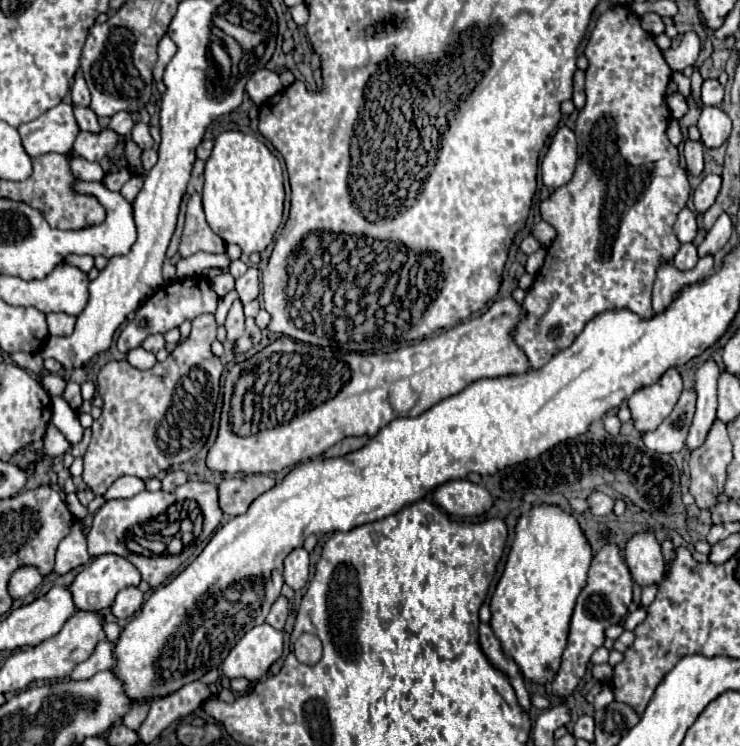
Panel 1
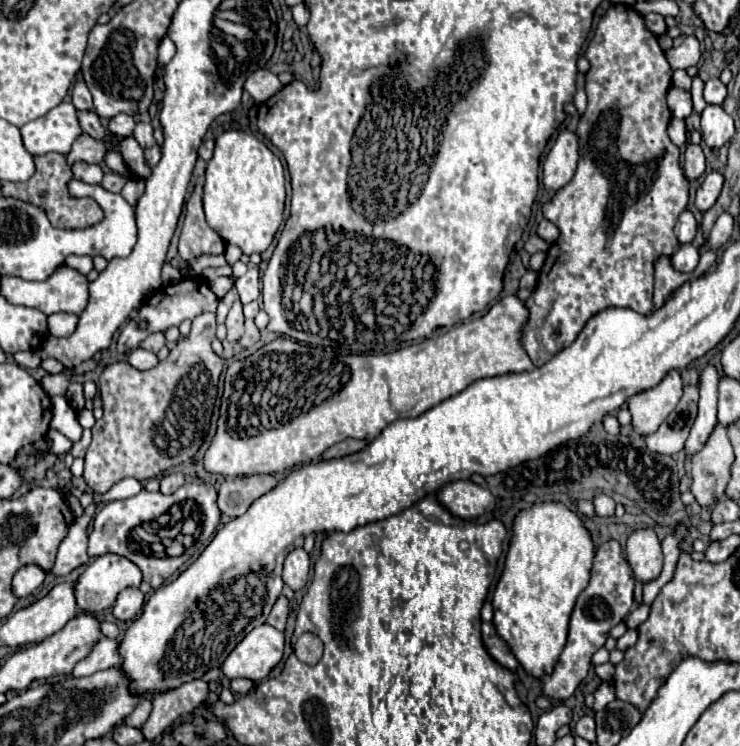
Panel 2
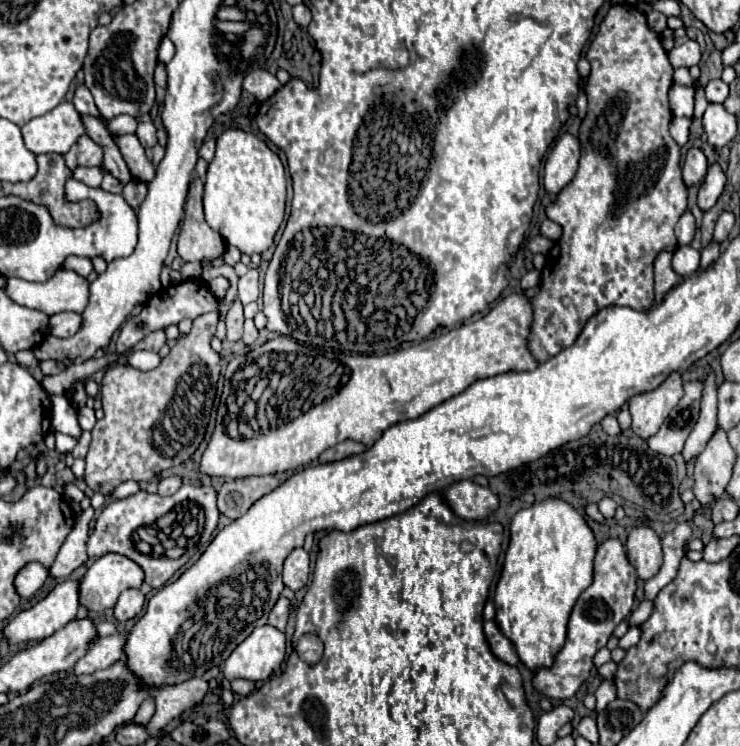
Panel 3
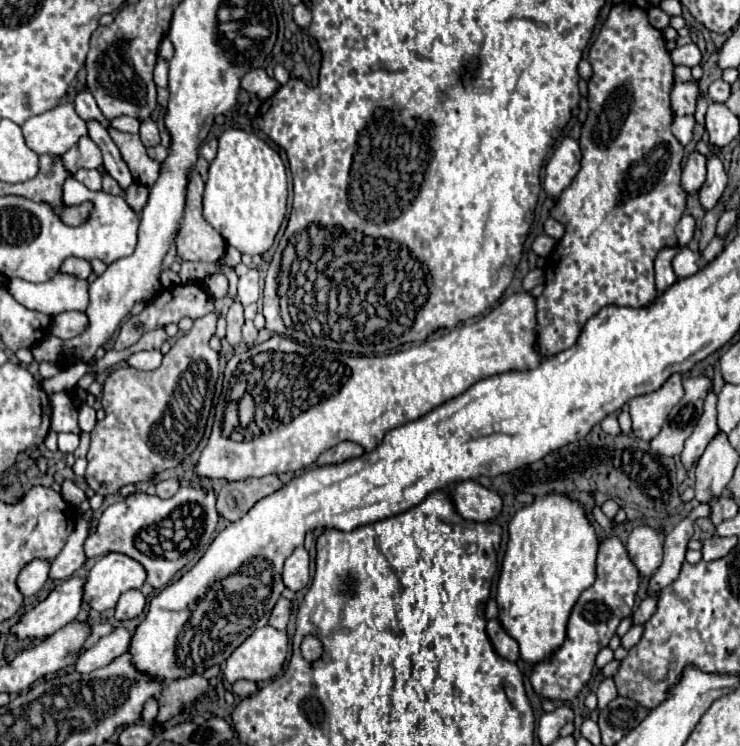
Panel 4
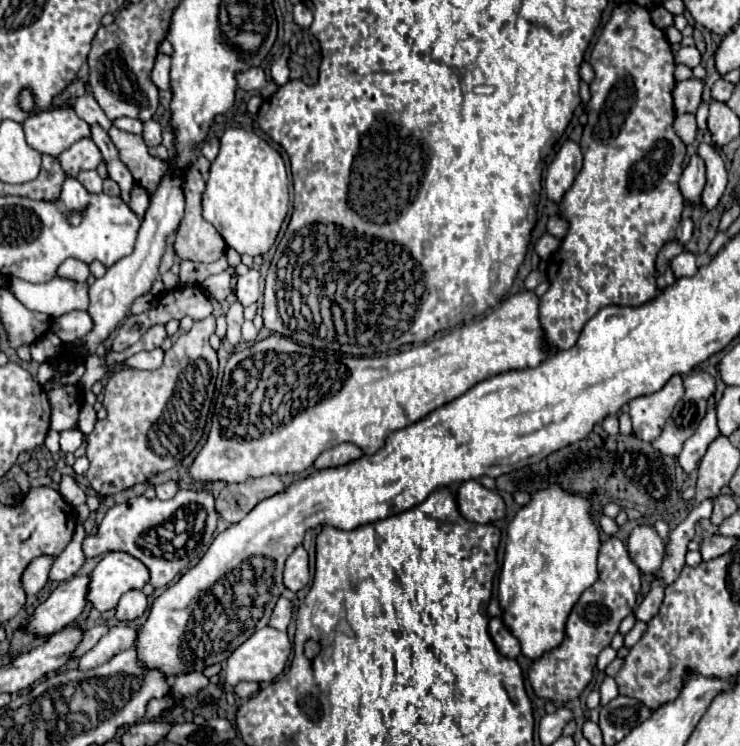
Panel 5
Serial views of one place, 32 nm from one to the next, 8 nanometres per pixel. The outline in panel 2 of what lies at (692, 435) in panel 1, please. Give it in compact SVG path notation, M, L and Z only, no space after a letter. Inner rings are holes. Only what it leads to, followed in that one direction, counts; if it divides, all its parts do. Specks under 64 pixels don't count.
M708 364L700 370L700 378L698 378L698 392L700 392L700 400L698 400L698 416L694 420L694 426L690 430L690 436L686 440L686 454L698 452L704 446L704 440L708 440L712 428L716 426L717 405L718 405L718 370L716 366Z

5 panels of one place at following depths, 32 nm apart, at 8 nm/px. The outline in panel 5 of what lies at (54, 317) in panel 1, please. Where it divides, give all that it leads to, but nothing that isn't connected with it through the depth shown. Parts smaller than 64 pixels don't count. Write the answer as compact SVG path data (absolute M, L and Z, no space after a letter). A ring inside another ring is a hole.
M80 310L62 314L60 318L54 318L54 324L52 324L52 332L64 342L76 340L84 336L84 332L90 332L90 330L92 330L92 318Z

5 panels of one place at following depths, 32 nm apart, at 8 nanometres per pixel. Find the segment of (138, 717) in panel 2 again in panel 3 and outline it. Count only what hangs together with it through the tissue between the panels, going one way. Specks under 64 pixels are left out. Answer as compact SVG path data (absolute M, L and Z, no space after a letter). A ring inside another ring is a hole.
M146 698L146 700L140 704L140 708L138 708L136 716L134 716L134 722L144 726L144 724L152 718L152 714L154 714L154 700L152 700L152 698Z

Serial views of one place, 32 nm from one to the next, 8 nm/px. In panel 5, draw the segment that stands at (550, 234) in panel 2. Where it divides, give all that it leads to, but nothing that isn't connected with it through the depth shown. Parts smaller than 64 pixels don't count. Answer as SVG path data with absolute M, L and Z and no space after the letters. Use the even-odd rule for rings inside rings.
M552 216L546 224L546 230L548 234L552 234L554 238L564 238L564 232L568 232L568 222L560 220L558 216Z

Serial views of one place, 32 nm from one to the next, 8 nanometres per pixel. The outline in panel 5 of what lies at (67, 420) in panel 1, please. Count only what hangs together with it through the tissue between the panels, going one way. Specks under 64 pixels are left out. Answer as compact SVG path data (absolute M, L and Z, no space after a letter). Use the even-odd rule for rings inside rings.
M56 386L48 392L52 406L50 428L56 432L68 430L68 420L72 420L72 430L78 428L78 410L80 410L80 390L78 386Z

